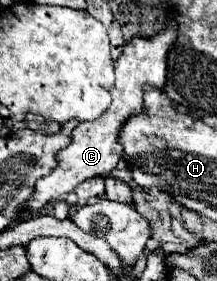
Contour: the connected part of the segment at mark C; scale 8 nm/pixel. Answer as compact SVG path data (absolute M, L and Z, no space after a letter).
M171 19L167 29L143 39L143 37L135 37L131 39L125 47L121 57L115 61L115 83L113 83L113 103L111 107L95 121L89 123L79 123L73 133L71 133L71 143L65 149L59 149L57 153L57 167L47 175L41 177L35 183L35 191L33 197L29 199L29 203L25 203L25 207L21 207L21 213L29 211L29 213L39 213L47 203L59 199L61 195L67 195L75 189L75 185L79 185L81 181L93 179L93 177L105 177L109 175L115 165L119 163L123 149L117 141L119 131L123 127L123 123L127 121L129 115L143 111L143 85L149 83L153 87L165 89L165 73L167 73L167 53L173 45L177 37L177 25Z

